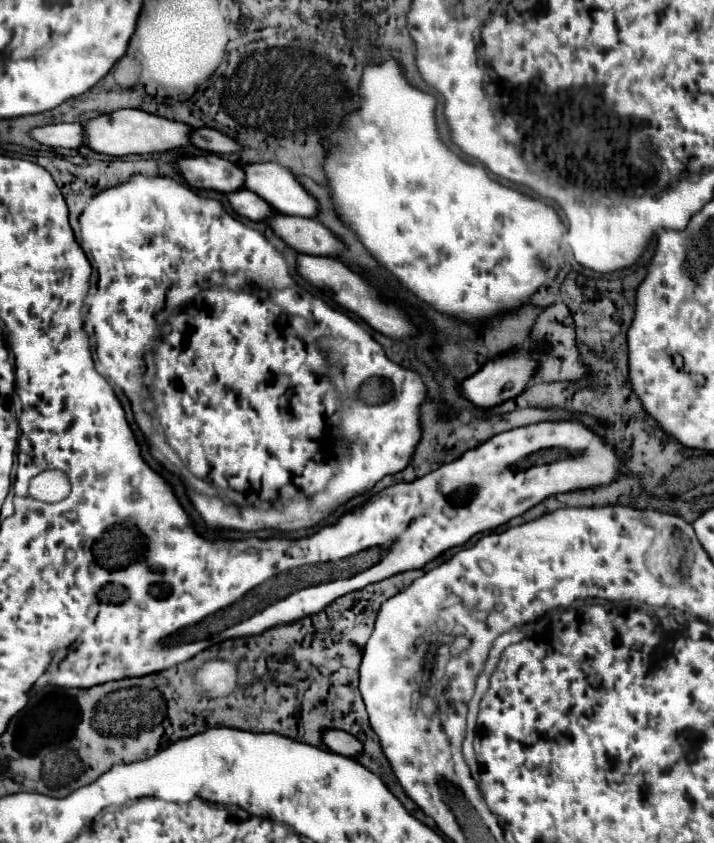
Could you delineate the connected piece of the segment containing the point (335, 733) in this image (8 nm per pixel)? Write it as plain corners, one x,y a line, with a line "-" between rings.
327,730
323,734
323,742
329,750
341,754
341,756
347,756
347,758
357,758
361,752
363,752
363,744
355,738
355,736
349,736
347,732
341,732
341,730

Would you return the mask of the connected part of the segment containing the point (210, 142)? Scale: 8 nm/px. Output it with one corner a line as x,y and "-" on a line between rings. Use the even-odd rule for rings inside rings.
193,128
193,146
213,154
231,154
241,150
235,140
231,140
229,136
223,136
213,128

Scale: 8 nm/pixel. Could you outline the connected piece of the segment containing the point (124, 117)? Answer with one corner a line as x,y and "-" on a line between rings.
125,108
115,110
111,114
101,114
83,122
83,146
109,154
109,156
127,156
127,154
149,154
149,152
165,152
171,148
181,148
189,144
191,126
183,122
173,122
143,110

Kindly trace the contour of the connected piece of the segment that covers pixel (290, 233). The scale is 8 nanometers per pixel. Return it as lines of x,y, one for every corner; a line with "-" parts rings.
273,214
265,224
291,248
301,254
329,256
343,250
343,244
317,220
287,214

